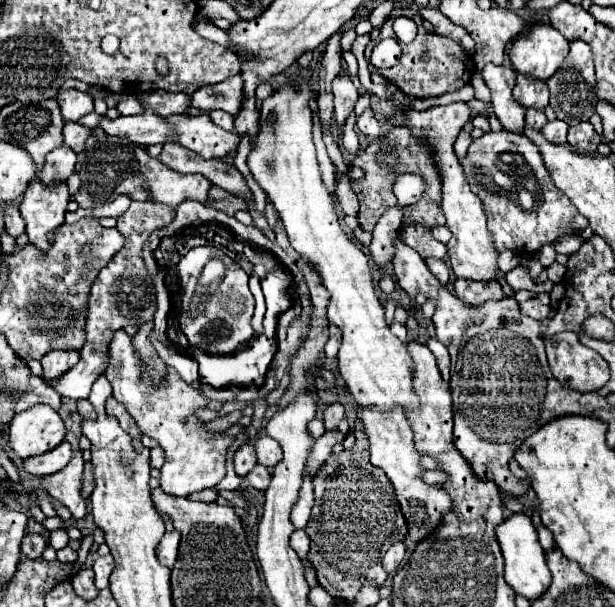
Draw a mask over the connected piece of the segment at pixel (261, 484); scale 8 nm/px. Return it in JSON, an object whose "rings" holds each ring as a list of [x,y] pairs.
{"rings":[[[257,464],[257,466],[247,474],[247,482],[249,482],[249,486],[253,486],[255,490],[267,490],[267,486],[269,486],[269,482],[271,482],[271,474],[269,474],[269,470],[267,470],[265,466]]]}

